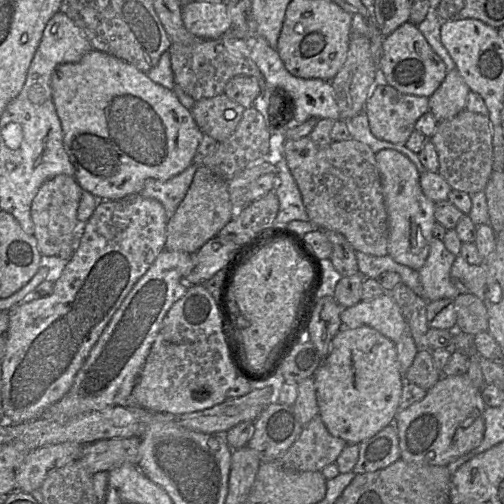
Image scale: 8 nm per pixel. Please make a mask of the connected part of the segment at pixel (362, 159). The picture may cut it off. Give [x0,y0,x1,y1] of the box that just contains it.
[277,137,388,257]

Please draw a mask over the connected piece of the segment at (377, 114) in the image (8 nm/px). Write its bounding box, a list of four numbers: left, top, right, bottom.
[365,80,429,145]

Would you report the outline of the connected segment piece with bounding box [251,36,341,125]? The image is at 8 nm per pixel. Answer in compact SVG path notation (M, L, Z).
M253 37L251 41L251 58L258 66L266 86L274 93L287 95L292 105L292 115L289 113L289 105L285 105L287 114L283 123L287 125L298 125L309 118L340 120L340 112L334 100L334 91L330 81L319 78L300 78L293 76L285 68L277 50L270 47L265 38Z

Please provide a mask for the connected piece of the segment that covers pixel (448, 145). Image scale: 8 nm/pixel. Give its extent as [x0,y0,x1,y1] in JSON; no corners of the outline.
[428,109,493,194]

